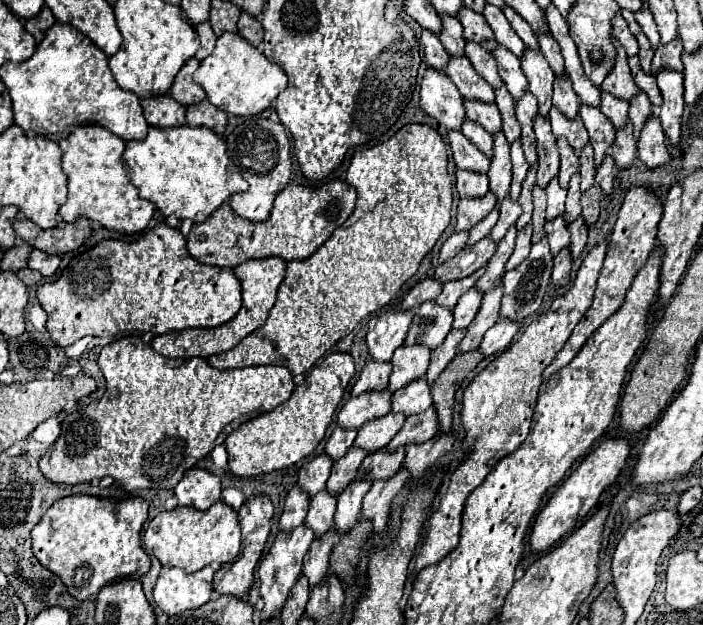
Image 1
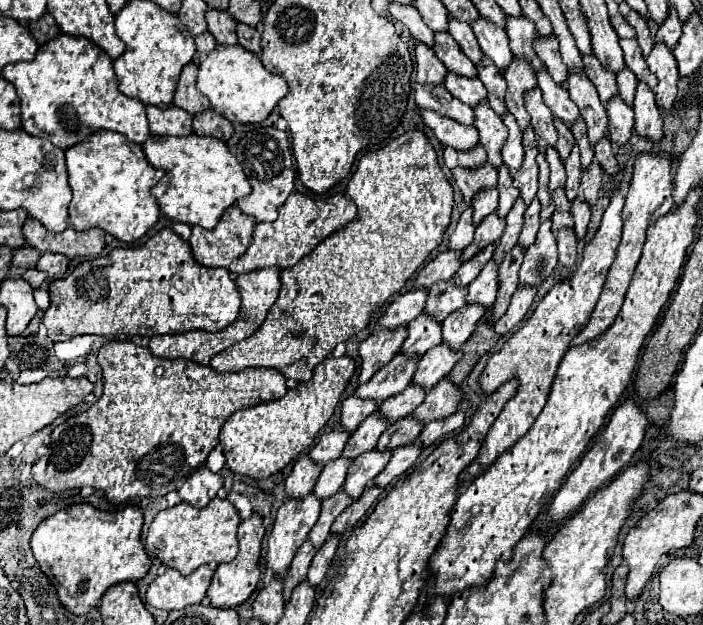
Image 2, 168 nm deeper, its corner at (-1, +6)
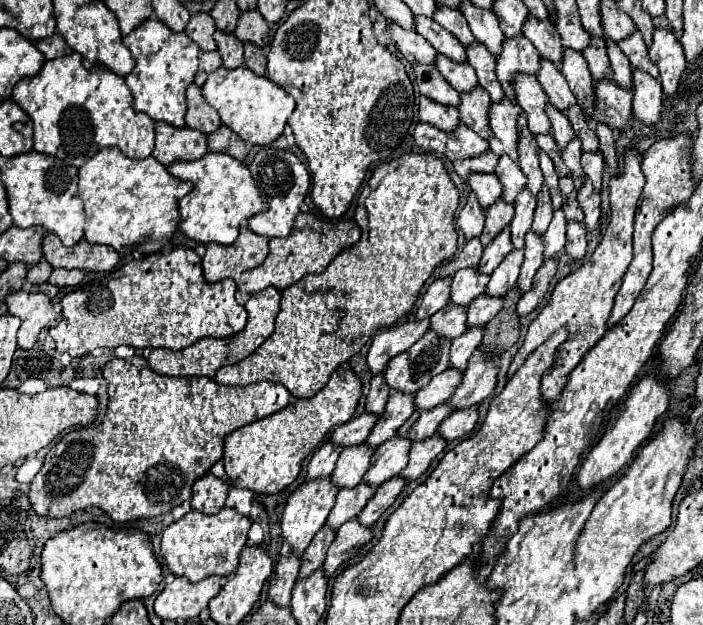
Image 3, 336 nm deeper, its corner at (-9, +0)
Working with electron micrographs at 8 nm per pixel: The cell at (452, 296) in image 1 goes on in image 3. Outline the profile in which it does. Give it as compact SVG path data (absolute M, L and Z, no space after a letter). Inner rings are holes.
M505 227L483 251L481 263L479 263L479 271L485 275L491 275L495 271L495 267L503 261L503 257L513 249L511 243L511 235L509 235L509 227Z

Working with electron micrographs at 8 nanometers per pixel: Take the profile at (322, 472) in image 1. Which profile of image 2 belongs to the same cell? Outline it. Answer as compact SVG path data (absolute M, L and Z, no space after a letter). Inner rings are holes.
M333 429L329 433L323 433L319 443L315 447L311 447L311 451L309 451L311 461L315 461L317 465L323 467L323 465L339 459L347 439L349 439L349 433L343 433L341 429Z

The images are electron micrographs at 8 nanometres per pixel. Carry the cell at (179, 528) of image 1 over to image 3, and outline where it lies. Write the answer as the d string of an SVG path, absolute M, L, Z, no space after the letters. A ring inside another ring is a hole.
M223 507L217 515L189 511L163 531L161 555L171 573L183 575L193 583L209 575L231 575L239 565L239 553L247 543L249 527L249 517L237 513L235 509Z

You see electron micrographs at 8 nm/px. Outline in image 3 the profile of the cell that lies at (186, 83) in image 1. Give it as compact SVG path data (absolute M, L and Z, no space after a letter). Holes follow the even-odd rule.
M189 85L187 89L187 115L185 115L187 127L197 129L205 135L213 133L219 129L221 119L217 111L203 99L201 89L197 85Z

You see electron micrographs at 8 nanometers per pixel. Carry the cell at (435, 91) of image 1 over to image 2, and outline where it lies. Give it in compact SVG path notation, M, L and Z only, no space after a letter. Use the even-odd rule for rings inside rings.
M417 43L415 57L417 57L417 83L443 85L443 77L447 75L447 67L437 59L433 49L429 49L423 43Z

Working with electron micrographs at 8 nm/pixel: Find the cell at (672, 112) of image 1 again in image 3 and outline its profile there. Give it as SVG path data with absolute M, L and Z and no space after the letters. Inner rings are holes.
M655 29L653 43L649 47L649 57L659 67L659 81L663 85L663 93L673 95L677 91L681 73L687 65L681 43L675 39L671 31Z

